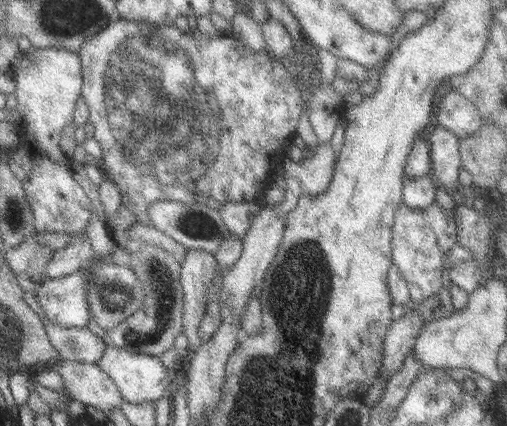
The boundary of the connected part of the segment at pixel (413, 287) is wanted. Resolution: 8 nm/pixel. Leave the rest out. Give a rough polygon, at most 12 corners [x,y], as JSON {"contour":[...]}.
{"contour":[[400,205],[391,264],[416,306],[441,288],[454,215]]}

